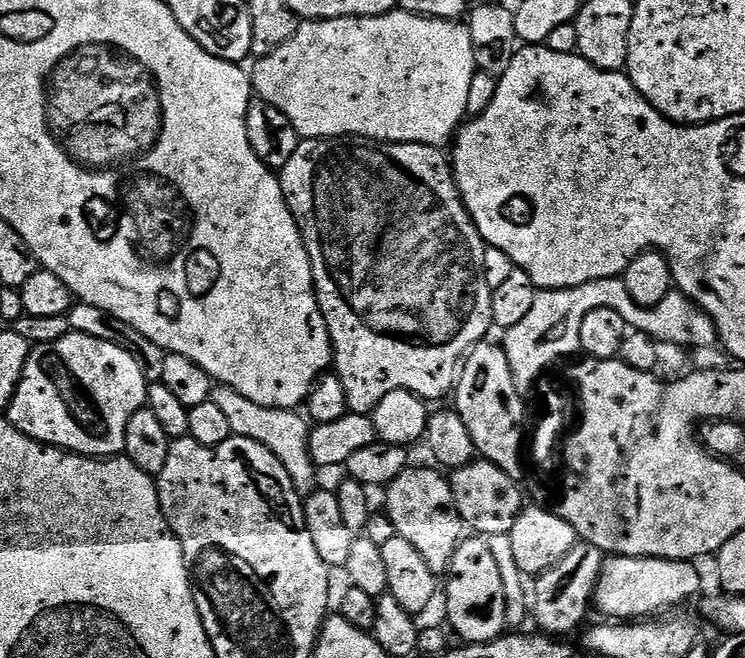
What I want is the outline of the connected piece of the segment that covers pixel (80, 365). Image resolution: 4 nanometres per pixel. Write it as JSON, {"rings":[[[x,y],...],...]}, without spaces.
{"rings":[[[69,331],[67,335],[56,352],[31,357],[30,365],[25,367],[24,382],[6,413],[7,419],[22,434],[47,447],[62,448],[65,452],[89,458],[119,457],[126,446],[128,423],[148,402],[146,370],[124,348],[81,332]]]}

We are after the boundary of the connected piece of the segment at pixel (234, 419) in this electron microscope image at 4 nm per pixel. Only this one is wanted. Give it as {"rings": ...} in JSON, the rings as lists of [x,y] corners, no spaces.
{"rings":[[[224,385],[213,387],[212,401],[229,419],[233,435],[256,440],[260,444],[266,445],[274,453],[285,466],[286,472],[290,474],[291,484],[294,485],[296,492],[302,498],[311,497],[317,491],[316,475],[318,475],[318,469],[308,448],[310,426],[309,423],[306,424],[307,419],[301,413],[289,409],[261,408],[257,403],[246,399],[244,395],[238,394],[233,388]]]}

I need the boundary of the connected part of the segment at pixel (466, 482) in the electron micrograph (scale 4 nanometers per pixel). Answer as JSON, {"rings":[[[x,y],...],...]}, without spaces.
{"rings":[[[483,458],[473,459],[467,467],[455,469],[450,476],[450,487],[456,500],[456,508],[460,511],[460,519],[481,537],[507,537],[514,530],[515,520],[519,518],[522,509],[516,483],[513,477]]]}

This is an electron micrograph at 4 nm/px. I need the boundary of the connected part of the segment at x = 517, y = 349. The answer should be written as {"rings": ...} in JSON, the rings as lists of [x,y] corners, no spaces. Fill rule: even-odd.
{"rings":[[[623,279],[595,280],[589,284],[583,284],[577,288],[557,288],[555,290],[537,291],[534,298],[534,306],[530,306],[530,314],[518,322],[518,326],[507,329],[503,333],[502,347],[504,353],[512,352],[511,360],[516,360],[516,368],[512,371],[516,377],[516,383],[525,386],[547,364],[552,364],[556,359],[568,358],[568,324],[576,324],[576,320],[586,318],[590,310],[609,308],[628,323],[629,329],[637,333],[651,336],[654,341],[670,342],[683,345],[685,349],[693,350],[700,347],[710,347],[717,343],[718,333],[712,322],[712,317],[701,312],[683,292],[673,290],[668,293],[662,302],[658,302],[653,308],[639,308],[634,298],[628,293],[627,283]],[[540,336],[548,340],[544,348],[536,348],[540,344]]]}

